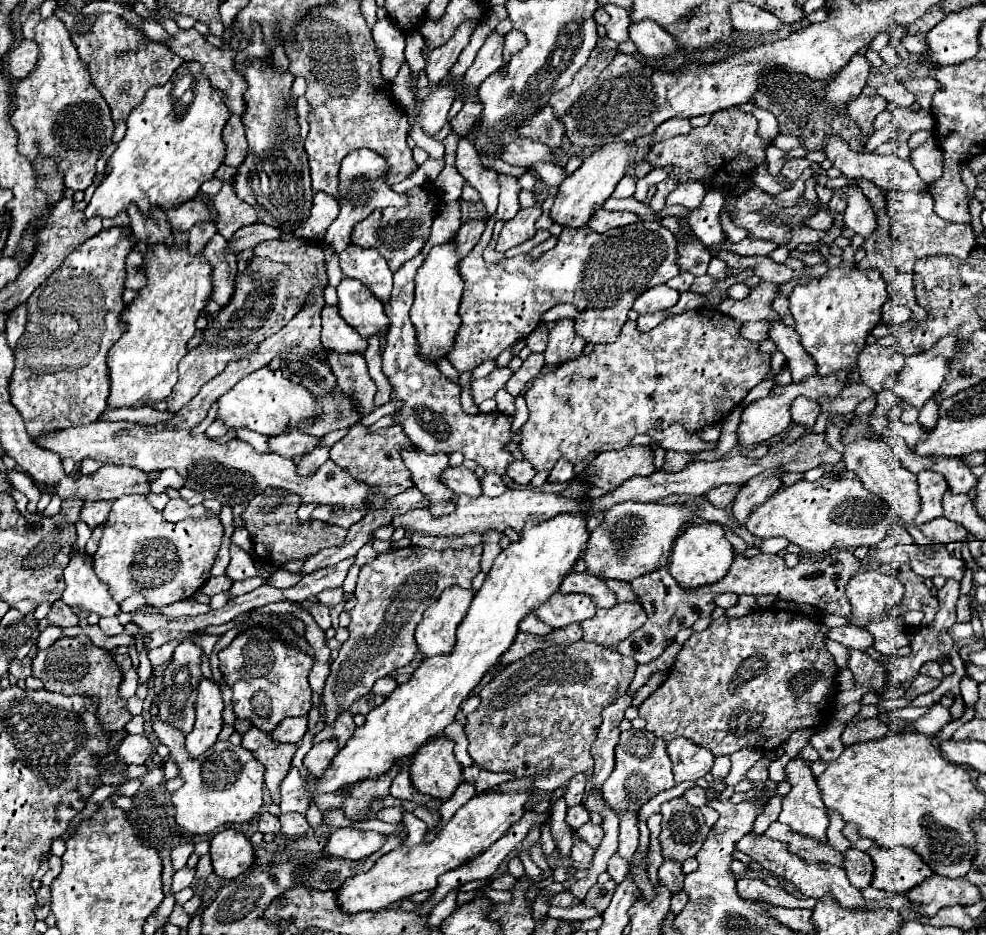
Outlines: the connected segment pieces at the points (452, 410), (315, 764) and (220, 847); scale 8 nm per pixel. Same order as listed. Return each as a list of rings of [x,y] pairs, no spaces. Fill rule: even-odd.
[[[423,252],[417,254],[417,258],[411,258],[393,274],[393,294],[391,302],[383,304],[385,314],[391,320],[387,346],[383,352],[383,372],[389,378],[391,386],[395,386],[397,398],[405,402],[405,406],[397,414],[403,420],[403,430],[411,438],[411,442],[423,450],[423,452],[461,452],[465,458],[475,460],[479,466],[483,466],[487,472],[505,474],[509,462],[513,456],[503,450],[503,446],[511,440],[511,416],[501,412],[489,412],[489,414],[475,414],[469,416],[461,410],[459,404],[459,384],[445,378],[439,368],[429,362],[427,358],[421,358],[417,350],[417,336],[413,330],[413,324],[409,320],[409,310],[413,304],[413,292],[415,292],[415,272],[423,264]]]
[[[325,740],[325,742],[319,742],[319,744],[313,744],[313,748],[309,750],[309,754],[305,756],[305,768],[321,778],[321,774],[327,770],[327,766],[331,766],[333,762],[333,756],[339,752],[337,748],[337,742],[335,740]]]
[[[227,828],[211,840],[211,860],[217,876],[233,880],[255,864],[255,850],[243,832]]]

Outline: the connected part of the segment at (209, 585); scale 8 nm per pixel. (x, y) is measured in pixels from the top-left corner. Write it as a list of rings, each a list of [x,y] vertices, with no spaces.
[[[215,576],[215,578],[209,578],[207,582],[205,582],[205,586],[201,586],[201,590],[199,590],[199,594],[207,594],[207,596],[215,596],[215,594],[219,594],[219,592],[225,592],[225,590],[229,590],[231,588],[231,578],[229,576]]]

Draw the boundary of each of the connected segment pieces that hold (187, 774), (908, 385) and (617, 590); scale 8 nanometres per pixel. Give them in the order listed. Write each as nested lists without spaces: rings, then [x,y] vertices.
[[[159,718],[153,720],[153,730],[171,750],[171,758],[177,762],[179,778],[183,780],[183,786],[171,794],[177,826],[193,836],[201,836],[219,830],[223,824],[243,824],[259,812],[263,806],[265,766],[259,764],[249,750],[233,746],[231,742],[215,742],[205,756],[189,758],[185,754],[185,736],[181,730],[161,722]]]
[[[945,336],[933,348],[909,356],[905,366],[897,372],[893,392],[915,408],[921,408],[941,388],[941,382],[949,374],[949,360],[957,350],[959,338]]]
[[[603,580],[603,582],[609,586],[609,590],[613,590],[613,594],[617,596],[617,602],[635,600],[635,594],[627,582],[619,582],[619,580]]]

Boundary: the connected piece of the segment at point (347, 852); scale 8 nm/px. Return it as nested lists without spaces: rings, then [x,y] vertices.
[[[339,828],[329,836],[329,842],[325,846],[325,856],[337,856],[343,860],[363,860],[377,852],[383,842],[385,834],[377,832],[363,832],[355,828]]]

